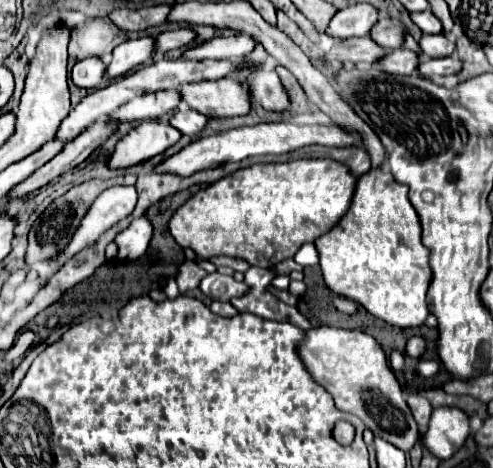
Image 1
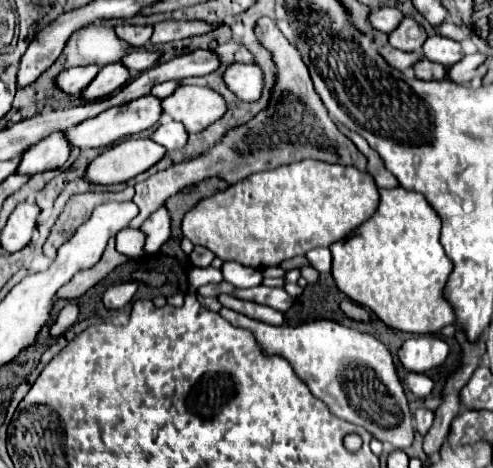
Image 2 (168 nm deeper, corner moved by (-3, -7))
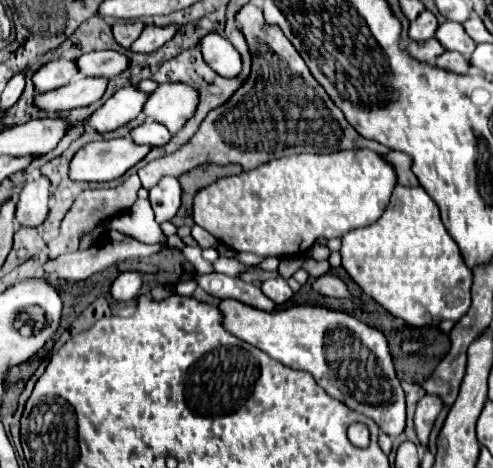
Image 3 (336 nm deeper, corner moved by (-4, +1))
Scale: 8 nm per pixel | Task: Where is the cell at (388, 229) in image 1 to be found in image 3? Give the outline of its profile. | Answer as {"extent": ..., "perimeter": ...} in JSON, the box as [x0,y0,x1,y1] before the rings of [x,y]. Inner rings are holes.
{"extent":[342,186,472,326],"perimeter":[[[396,186],[392,200],[378,222],[366,228],[358,228],[342,236],[342,266],[350,274],[350,278],[378,304],[382,304],[392,316],[402,318],[410,326],[434,326],[440,320],[456,322],[470,308],[470,288],[472,288],[472,270],[466,268],[466,262],[460,254],[458,244],[450,238],[448,230],[440,220],[440,210],[436,202],[428,196],[422,186],[408,188]]]}

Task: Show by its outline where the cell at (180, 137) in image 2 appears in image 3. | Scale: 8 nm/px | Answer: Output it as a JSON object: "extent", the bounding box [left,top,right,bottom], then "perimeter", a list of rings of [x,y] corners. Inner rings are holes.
{"extent":[130,120,172,146],"perimeter":[[[146,120],[144,124],[130,130],[130,138],[136,144],[148,144],[148,146],[162,146],[166,144],[166,140],[170,140],[170,136],[172,134],[166,132],[162,124],[154,124],[152,120]]]}

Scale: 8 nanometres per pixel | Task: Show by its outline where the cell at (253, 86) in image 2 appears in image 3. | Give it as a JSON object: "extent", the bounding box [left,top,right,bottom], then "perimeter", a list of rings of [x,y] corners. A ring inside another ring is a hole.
{"extent":[200,32,242,76],"perimeter":[[[210,32],[200,40],[204,62],[220,76],[238,76],[242,60],[236,48],[218,32]]]}

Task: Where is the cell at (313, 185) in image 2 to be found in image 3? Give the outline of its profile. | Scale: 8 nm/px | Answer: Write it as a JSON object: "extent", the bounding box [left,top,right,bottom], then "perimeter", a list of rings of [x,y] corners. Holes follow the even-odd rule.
{"extent":[194,148,394,258],"perimeter":[[[354,148],[334,154],[294,154],[272,160],[262,168],[216,180],[214,184],[202,188],[194,198],[194,222],[236,252],[252,252],[264,258],[298,256],[302,252],[302,244],[306,252],[320,236],[336,238],[350,230],[374,224],[386,210],[394,186],[394,166],[390,166],[388,160],[374,150]]]}

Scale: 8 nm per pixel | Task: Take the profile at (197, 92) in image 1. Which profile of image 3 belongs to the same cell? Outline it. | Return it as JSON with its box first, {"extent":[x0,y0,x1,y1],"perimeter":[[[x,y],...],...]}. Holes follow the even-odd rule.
{"extent":[142,84,198,132],"perimeter":[[[160,84],[142,108],[148,120],[166,126],[170,132],[178,132],[182,124],[194,114],[198,104],[198,92],[186,88],[184,84]]]}

